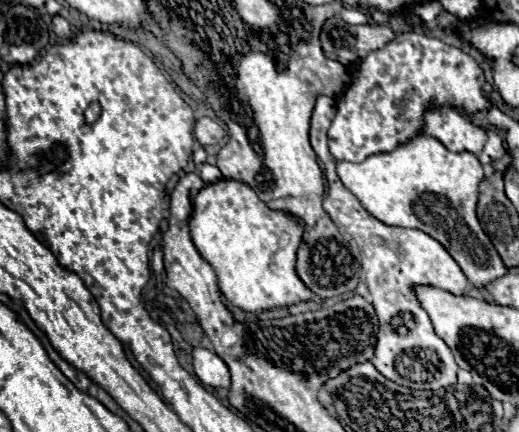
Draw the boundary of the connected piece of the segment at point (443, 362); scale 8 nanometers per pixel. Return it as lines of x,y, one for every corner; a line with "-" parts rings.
320,95
316,99
316,107
312,113
310,143
318,159
324,163
326,179
330,183
330,189
324,199
324,209
326,203
334,203
334,207
342,213
342,217
334,217
334,219
338,219
348,229
348,233
360,247
360,263
380,323
372,365
384,377
408,389
436,391
442,387
450,387
456,383
458,365
448,345
434,333
432,321
418,303
414,287
418,285
444,287
452,295
464,295
468,289
468,279
458,267
458,263
448,255
448,251
436,239
432,239
430,235
418,229
400,229
380,223
362,207
358,197
344,187
344,183
336,173
336,159
328,153
328,145
326,145
326,131
334,115
336,115
336,99

